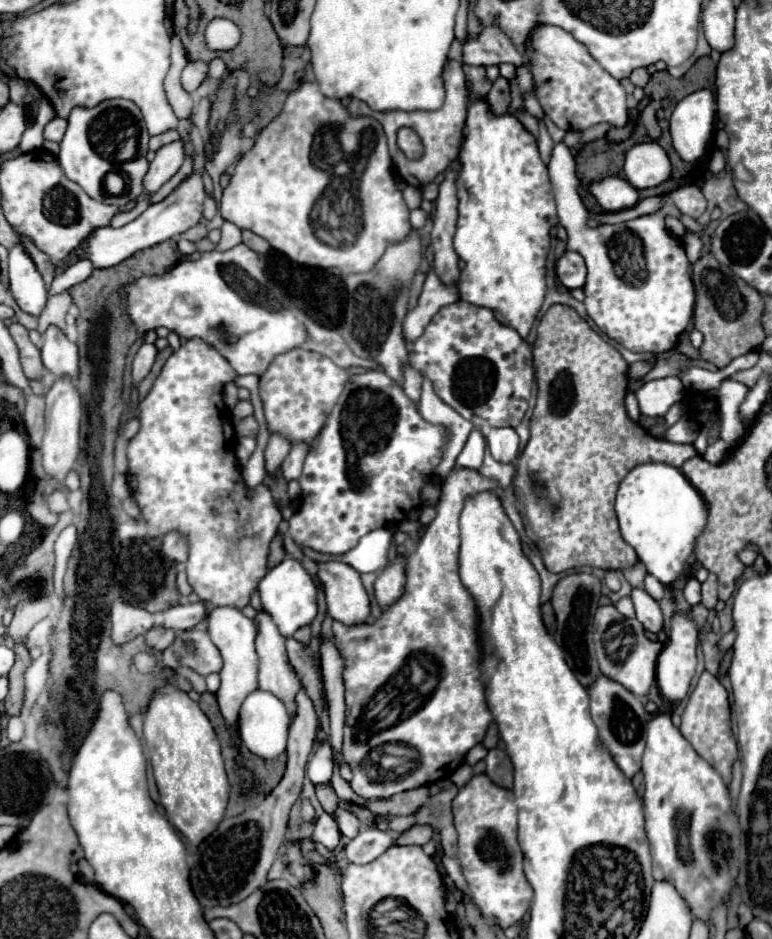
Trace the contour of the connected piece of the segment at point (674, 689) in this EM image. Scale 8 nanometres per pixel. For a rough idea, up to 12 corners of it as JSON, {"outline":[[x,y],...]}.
{"outline":[[703,604],[673,614],[655,680],[667,704],[689,692]]}

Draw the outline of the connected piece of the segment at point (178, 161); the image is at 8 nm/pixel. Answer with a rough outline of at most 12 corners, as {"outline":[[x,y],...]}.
{"outline":[[183,140],[161,146],[145,176],[157,192],[183,164]]}

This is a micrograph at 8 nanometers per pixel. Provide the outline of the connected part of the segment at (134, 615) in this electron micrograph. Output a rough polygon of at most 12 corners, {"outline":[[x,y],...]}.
{"outline":[[117,598],[111,640],[125,644],[153,628],[153,614]]}

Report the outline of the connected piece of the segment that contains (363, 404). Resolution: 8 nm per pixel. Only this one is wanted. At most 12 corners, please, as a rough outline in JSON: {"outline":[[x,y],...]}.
{"outline":[[349,376],[299,476],[299,548],[343,556],[421,506],[447,440]]}

